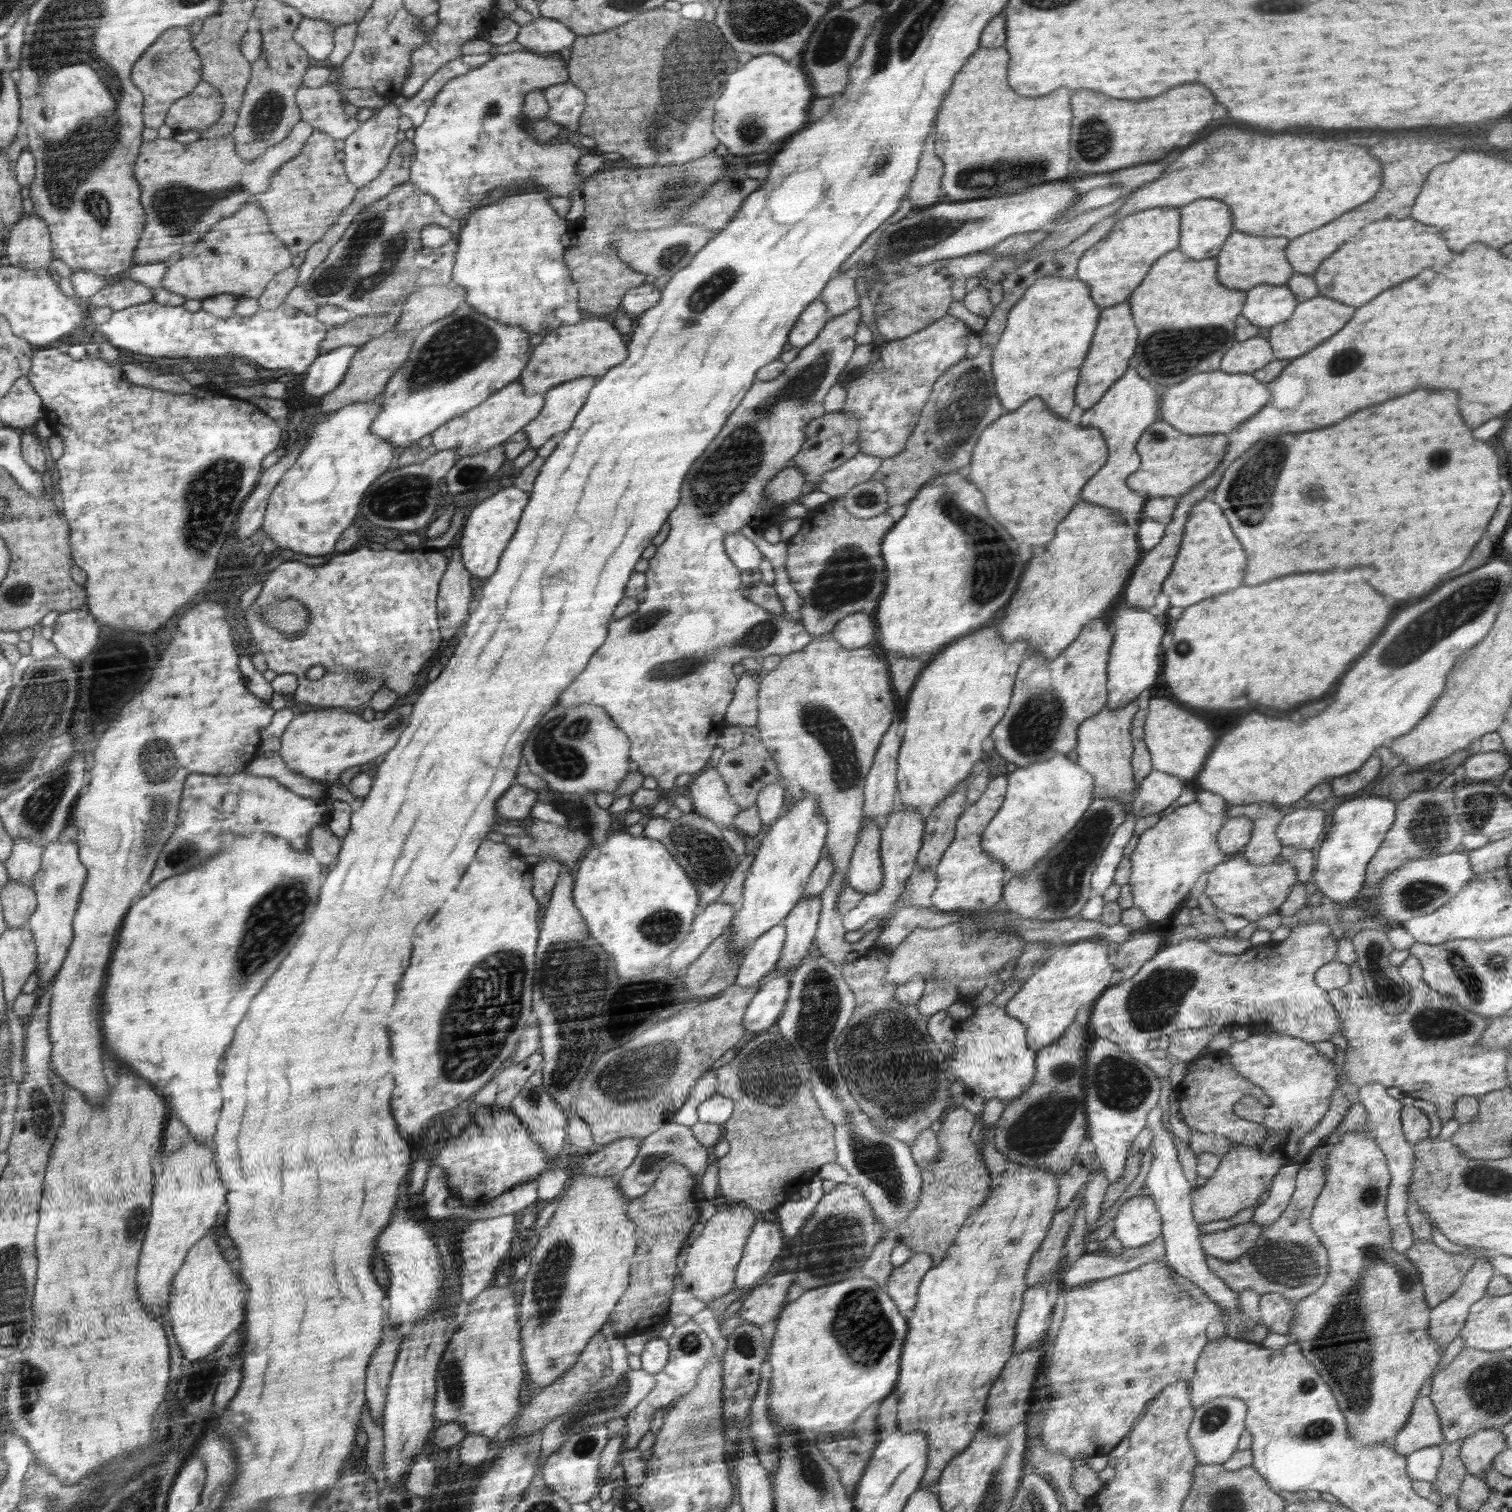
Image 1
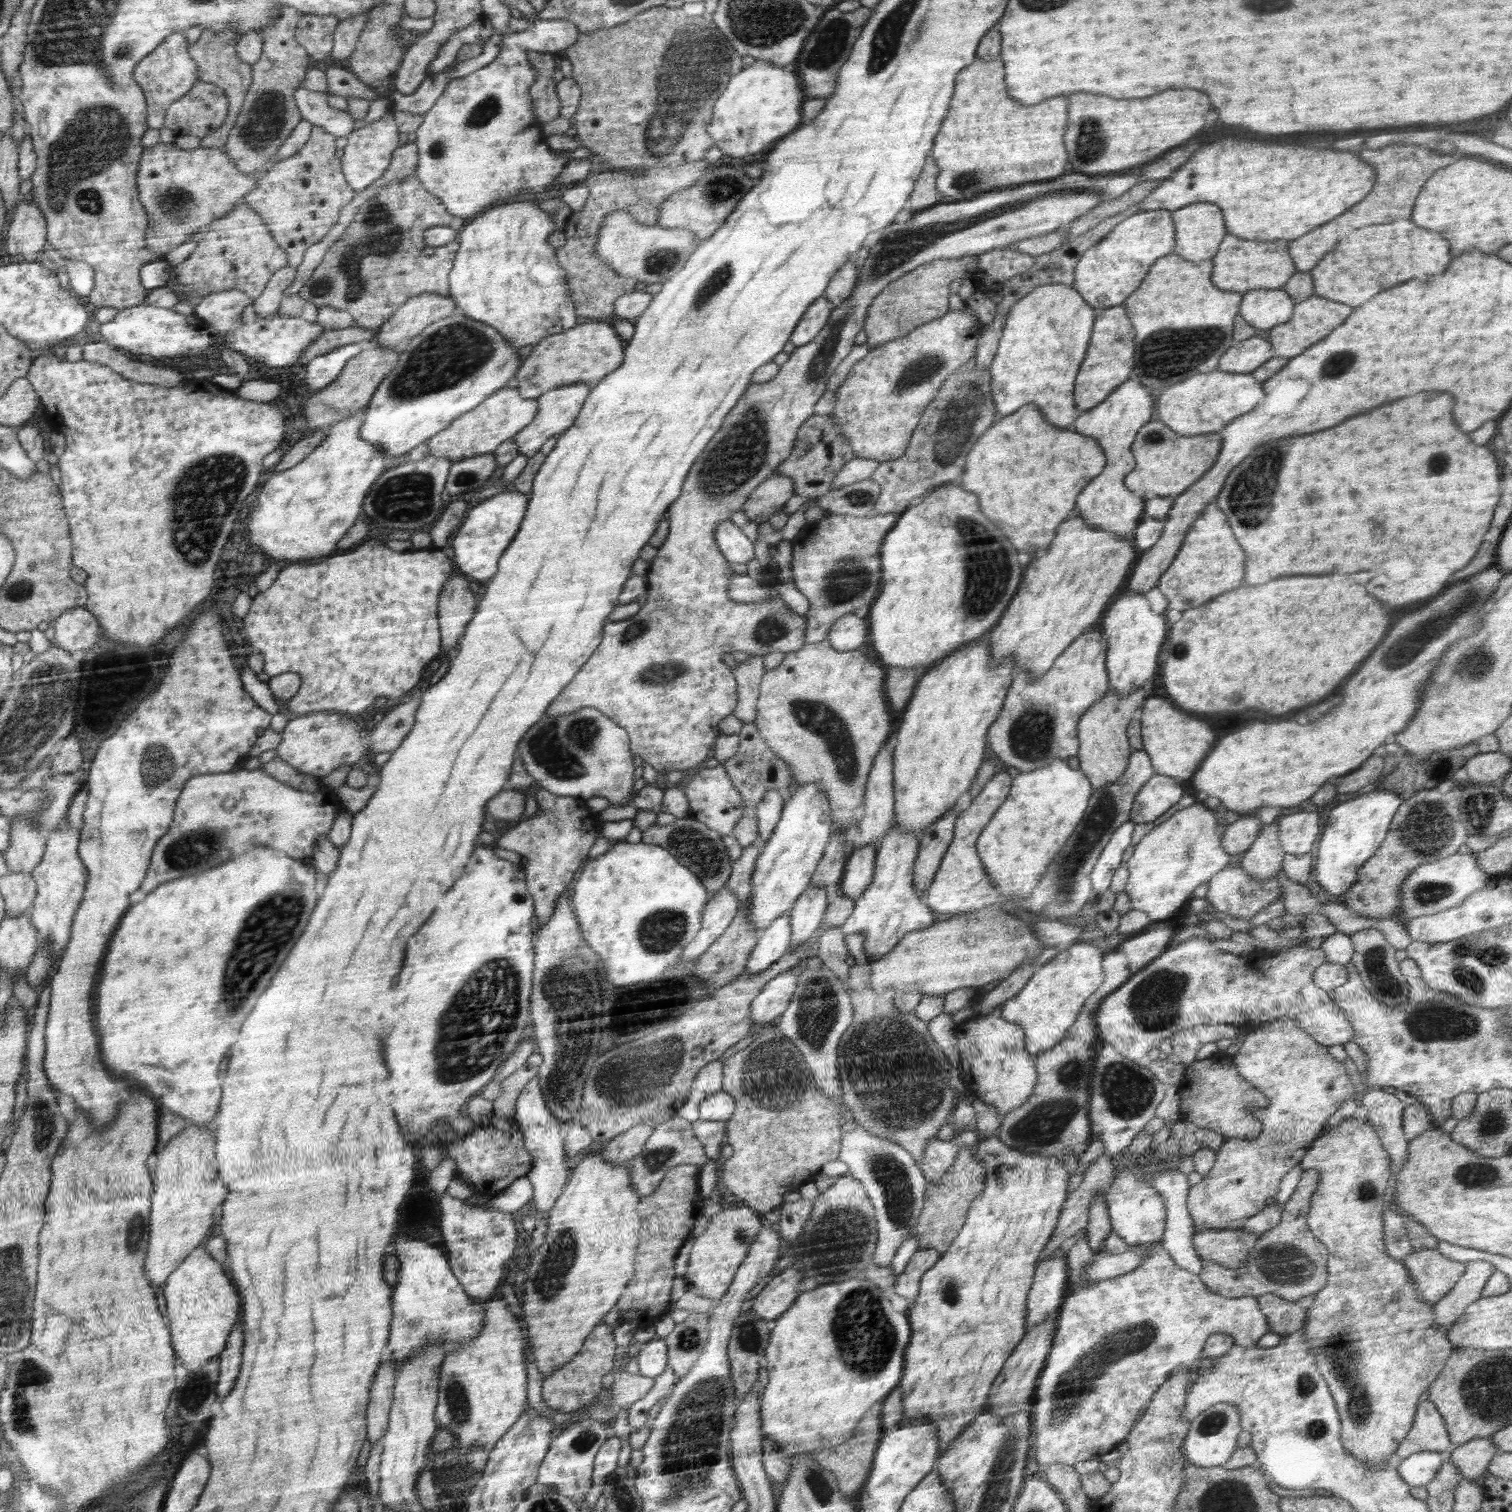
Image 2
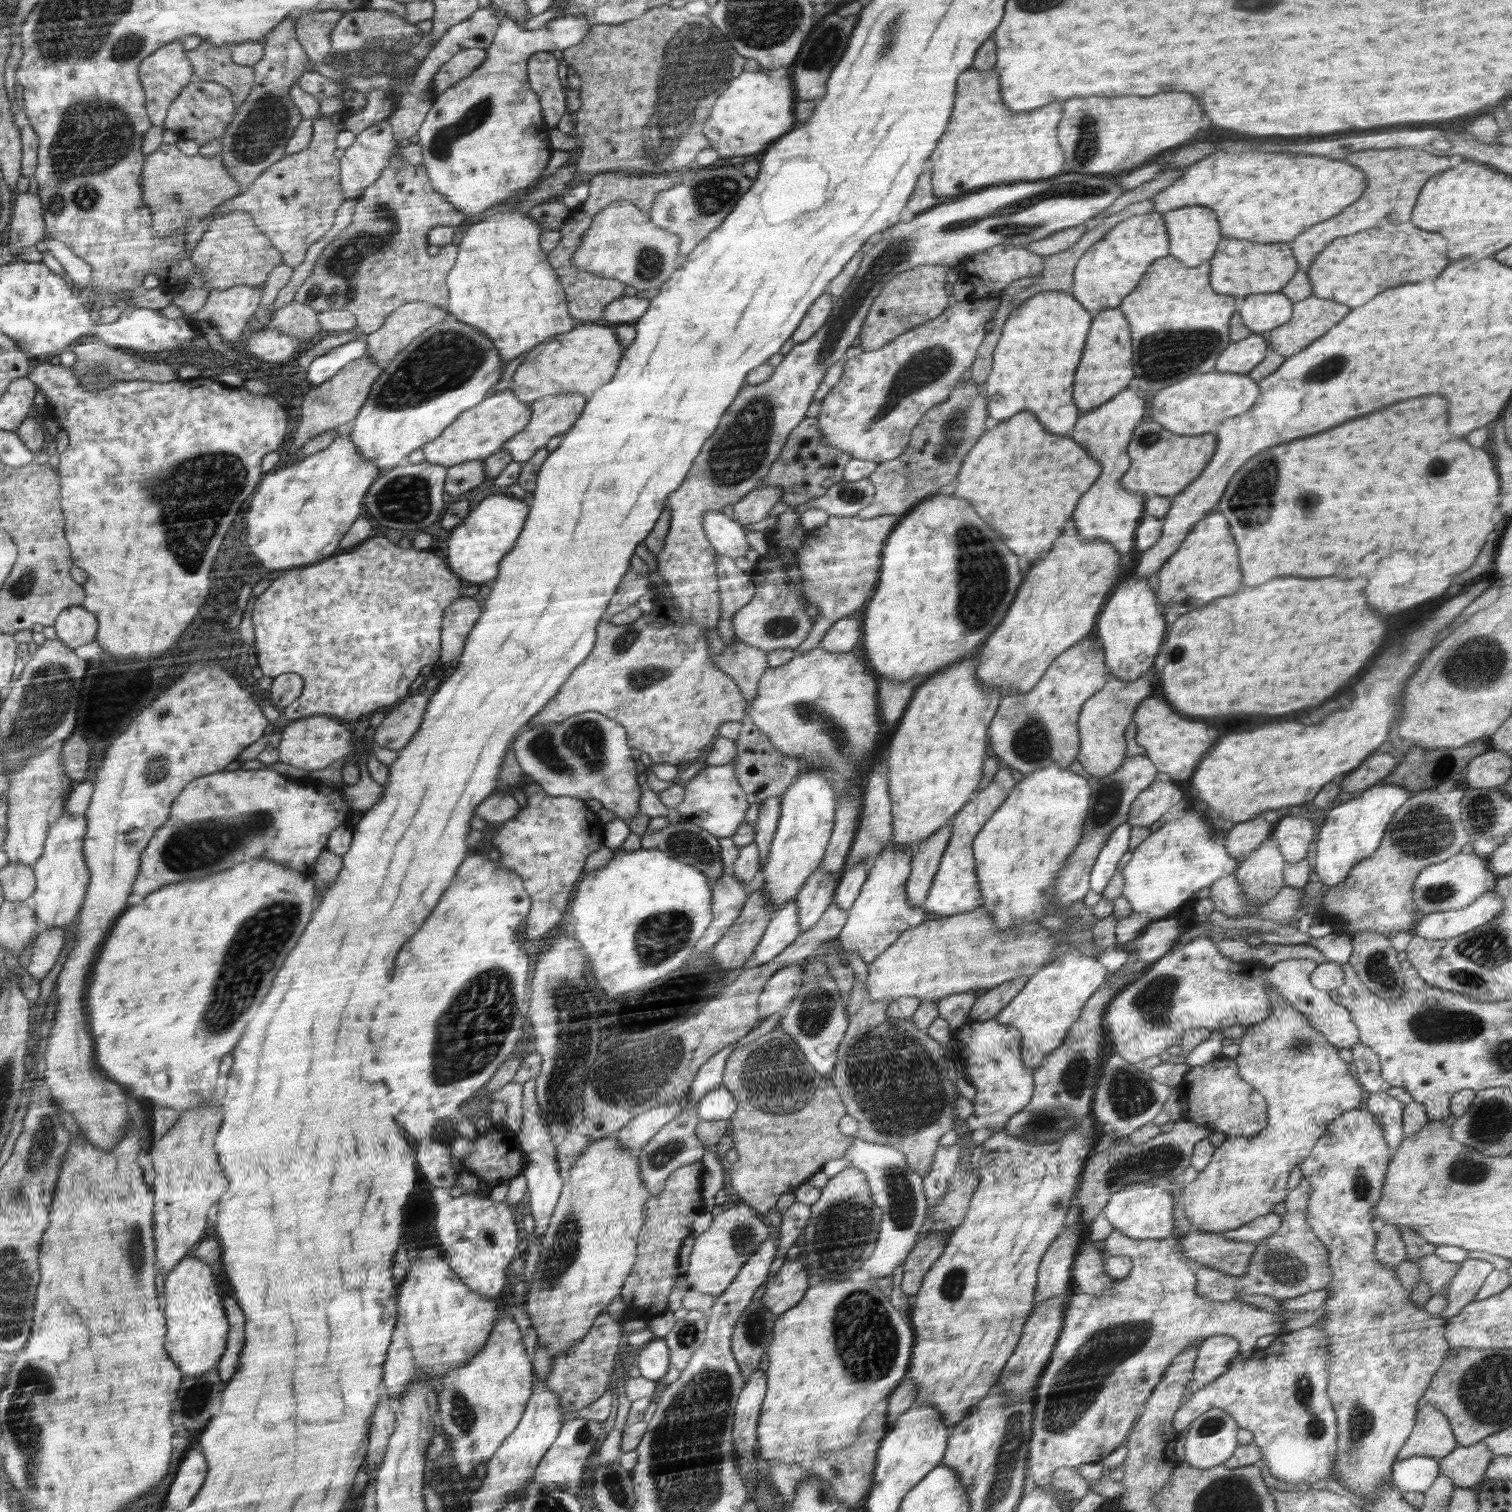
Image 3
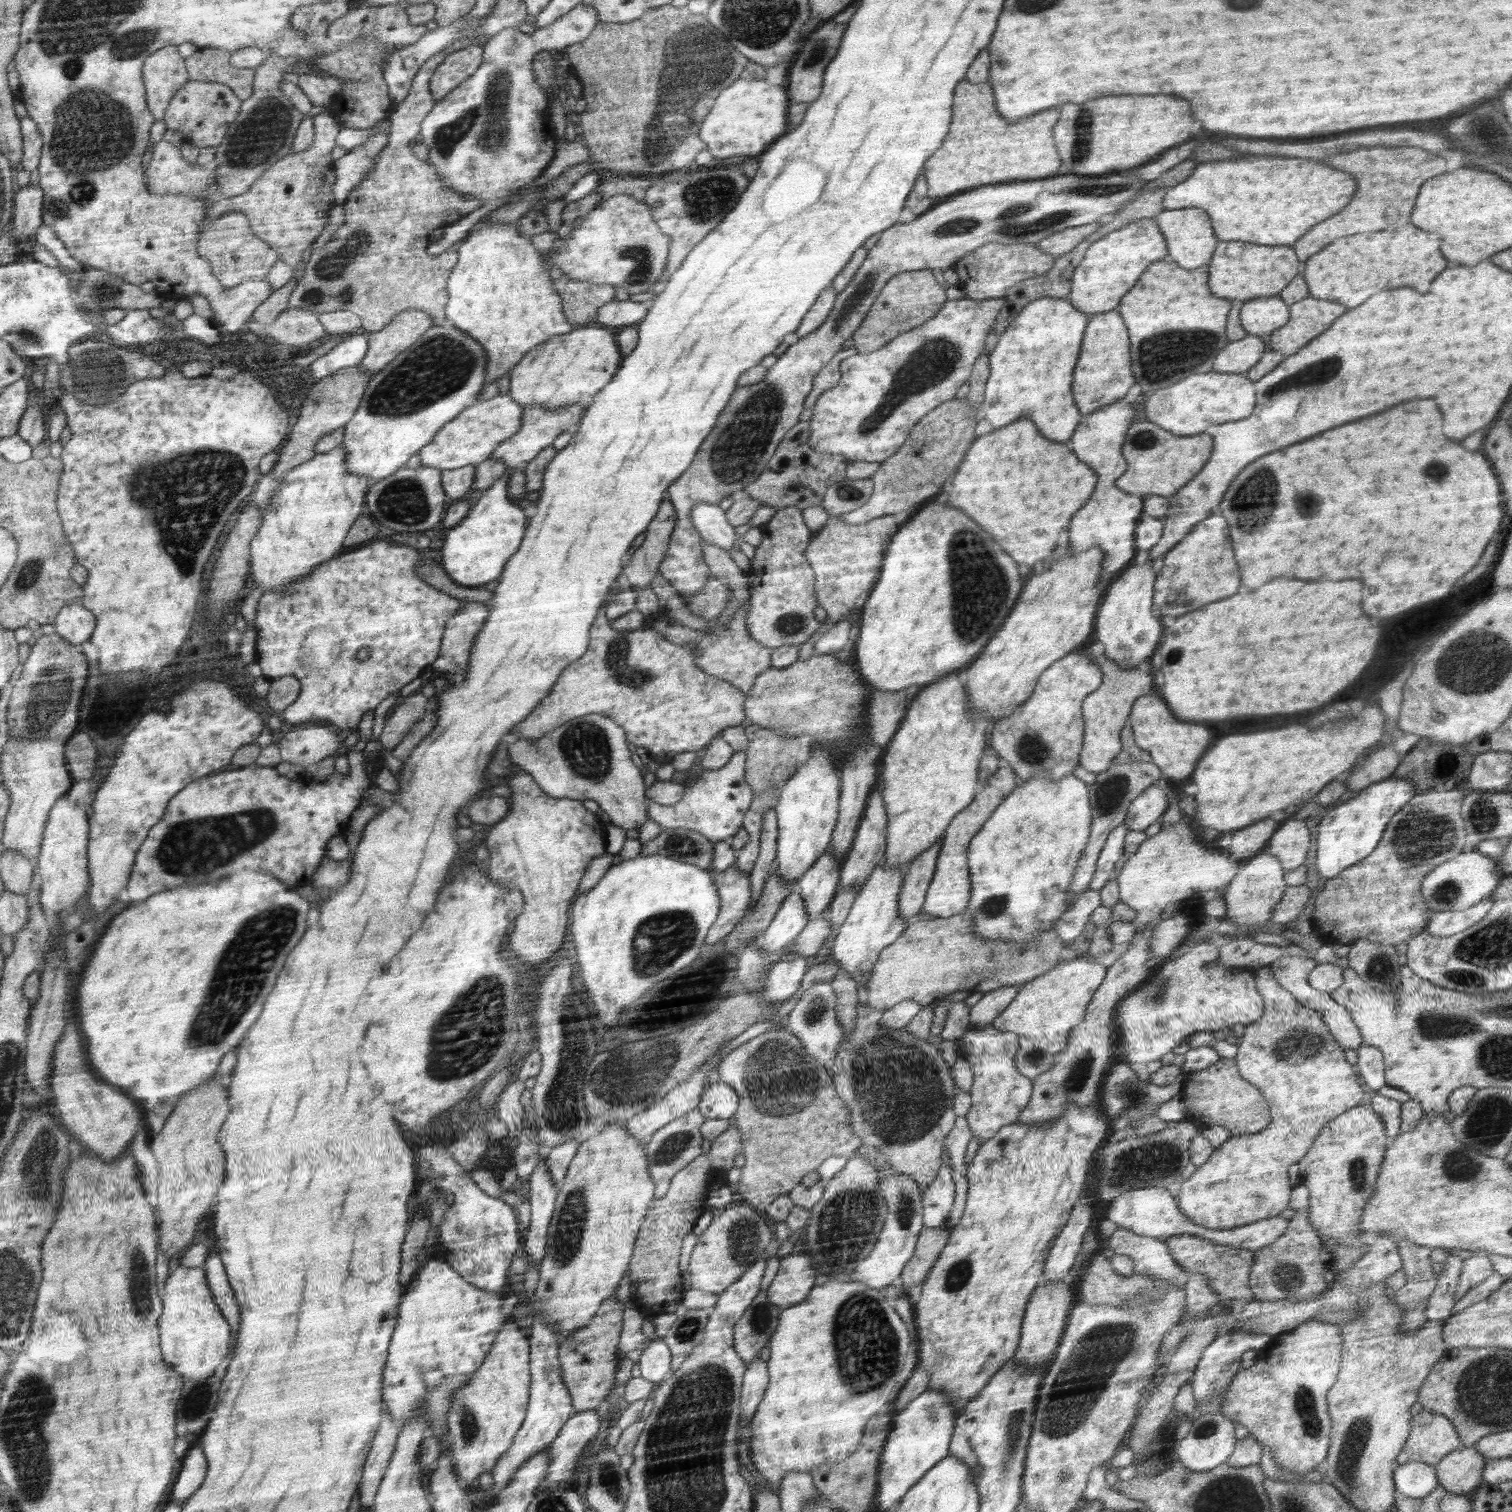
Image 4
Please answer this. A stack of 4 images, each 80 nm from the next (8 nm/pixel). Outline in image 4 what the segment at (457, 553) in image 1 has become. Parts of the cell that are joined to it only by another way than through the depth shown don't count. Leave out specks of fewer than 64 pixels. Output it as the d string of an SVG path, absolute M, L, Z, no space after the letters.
M471 602L455 612L448 620L441 643L441 655L432 664L432 669L443 672L463 673L471 660L475 638L483 630L484 623L491 614L485 603Z

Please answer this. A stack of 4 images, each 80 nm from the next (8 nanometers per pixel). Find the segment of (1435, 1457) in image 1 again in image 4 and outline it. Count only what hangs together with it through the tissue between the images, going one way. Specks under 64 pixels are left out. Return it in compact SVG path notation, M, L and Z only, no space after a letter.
M1407 1462L1393 1472L1395 1491L1408 1498L1426 1498L1439 1483L1435 1465Z

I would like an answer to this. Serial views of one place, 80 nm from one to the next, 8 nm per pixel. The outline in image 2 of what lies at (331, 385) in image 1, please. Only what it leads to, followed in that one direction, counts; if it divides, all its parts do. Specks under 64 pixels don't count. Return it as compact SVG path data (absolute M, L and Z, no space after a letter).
M361 343L347 344L343 347L336 347L328 354L313 358L307 364L306 385L314 392L323 391L339 379L340 374L347 366L350 359L360 354L364 345Z

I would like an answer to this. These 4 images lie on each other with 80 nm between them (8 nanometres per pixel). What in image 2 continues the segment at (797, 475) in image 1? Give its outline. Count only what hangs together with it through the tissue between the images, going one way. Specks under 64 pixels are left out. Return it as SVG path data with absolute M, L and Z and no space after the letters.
M776 472L750 493L743 504L743 512L752 522L767 522L793 495L792 479Z

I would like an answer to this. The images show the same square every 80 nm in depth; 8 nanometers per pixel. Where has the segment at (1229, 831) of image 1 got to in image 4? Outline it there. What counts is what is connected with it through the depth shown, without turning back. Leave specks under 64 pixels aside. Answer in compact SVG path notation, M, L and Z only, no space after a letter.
M1265 817L1254 824L1236 829L1232 833L1228 850L1230 861L1246 862L1268 847L1271 836L1277 832L1280 822Z

